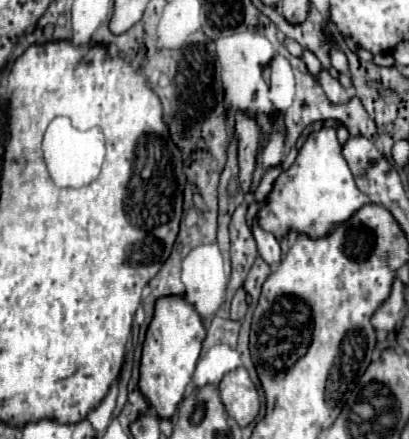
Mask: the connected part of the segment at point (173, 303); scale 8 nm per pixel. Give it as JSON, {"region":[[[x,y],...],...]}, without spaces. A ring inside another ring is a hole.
{"region":[[[161,296],[155,302],[155,314],[147,328],[143,352],[141,352],[141,378],[139,388],[151,408],[161,414],[161,418],[171,418],[185,396],[185,388],[193,378],[195,364],[203,346],[207,332],[203,320],[193,304],[185,296]]]}

